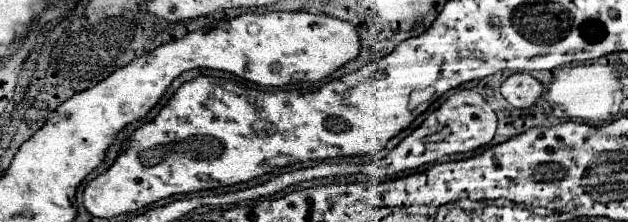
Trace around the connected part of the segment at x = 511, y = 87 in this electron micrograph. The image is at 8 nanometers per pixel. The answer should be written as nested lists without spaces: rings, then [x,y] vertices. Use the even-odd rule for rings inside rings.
[[[527,72],[511,74],[501,84],[501,96],[515,108],[529,108],[543,94],[543,86]]]

